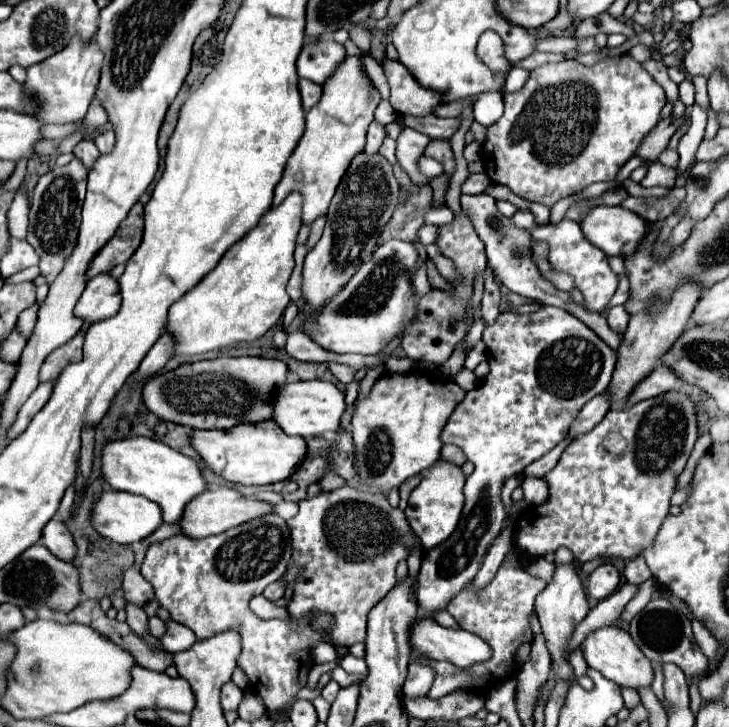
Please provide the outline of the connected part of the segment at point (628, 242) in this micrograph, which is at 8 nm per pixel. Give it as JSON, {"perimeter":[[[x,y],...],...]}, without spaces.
{"perimeter":[[[596,206],[582,220],[584,236],[608,256],[636,252],[648,222],[622,206]]]}

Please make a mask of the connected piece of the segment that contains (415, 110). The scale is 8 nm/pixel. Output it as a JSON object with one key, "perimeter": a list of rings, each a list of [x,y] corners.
{"perimeter":[[[384,58],[380,66],[390,84],[390,104],[396,114],[420,118],[434,114],[434,108],[438,104],[444,104],[444,94],[422,88],[402,62]]]}

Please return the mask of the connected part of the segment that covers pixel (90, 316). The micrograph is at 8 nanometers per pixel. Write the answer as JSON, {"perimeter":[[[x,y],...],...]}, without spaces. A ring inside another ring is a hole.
{"perimeter":[[[110,274],[92,278],[86,284],[86,288],[74,308],[76,316],[82,318],[88,326],[114,316],[118,310],[120,310],[118,282]]]}

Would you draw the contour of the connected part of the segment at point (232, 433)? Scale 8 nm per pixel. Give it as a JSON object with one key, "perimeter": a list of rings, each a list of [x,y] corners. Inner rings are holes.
{"perimeter":[[[274,420],[240,424],[230,430],[194,430],[192,446],[204,458],[208,468],[222,478],[254,486],[288,480],[300,468],[308,452],[304,438],[284,434]]]}

